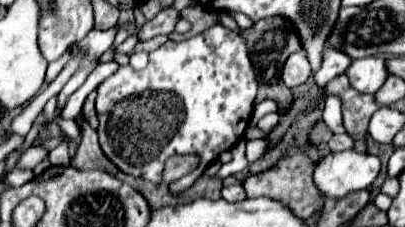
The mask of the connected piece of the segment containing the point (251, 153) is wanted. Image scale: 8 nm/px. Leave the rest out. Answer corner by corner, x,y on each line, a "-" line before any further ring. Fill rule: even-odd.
261,138
261,140
249,140
249,142
247,142
247,152
245,152
247,160
249,160
249,162
259,160
259,158
263,156
263,152
265,152
265,146
267,146
267,142
265,142
263,138

